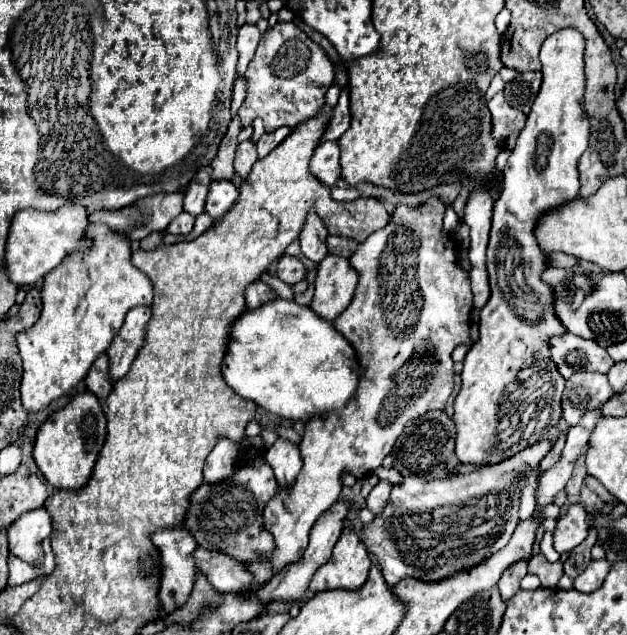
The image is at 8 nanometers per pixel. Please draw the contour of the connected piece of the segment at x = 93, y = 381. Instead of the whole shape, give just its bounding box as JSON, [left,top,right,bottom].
[85,354,115,400]

